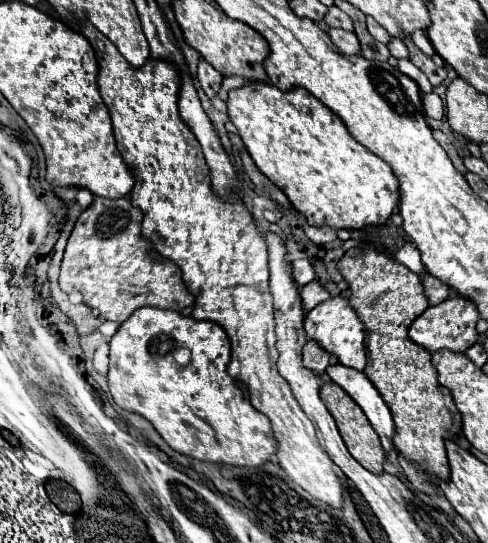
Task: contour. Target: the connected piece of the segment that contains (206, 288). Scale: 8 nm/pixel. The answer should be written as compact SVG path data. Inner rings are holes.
M89 21L81 23L79 29L95 49L99 61L99 93L103 103L109 109L115 141L121 157L133 167L135 187L131 189L131 203L143 211L143 227L141 233L145 239L153 243L153 247L173 263L179 265L183 273L183 281L187 289L195 295L193 317L219 323L231 341L231 363L227 367L229 375L243 381L249 387L251 405L269 417L273 437L277 439L277 459L285 473L301 485L307 493L323 503L339 509L341 507L341 483L339 475L333 471L333 461L325 453L325 449L317 443L313 423L303 415L297 405L287 381L277 371L277 349L275 349L275 319L273 319L273 299L269 293L269 267L267 267L267 245L263 235L259 233L251 211L245 207L239 195L233 195L233 205L227 205L225 199L213 193L209 167L197 143L193 131L185 125L179 115L179 85L181 73L175 63L157 59L155 63L145 63L143 67L133 67L127 59L117 51L117 47L99 33Z

